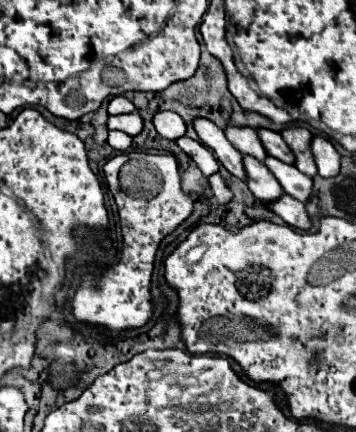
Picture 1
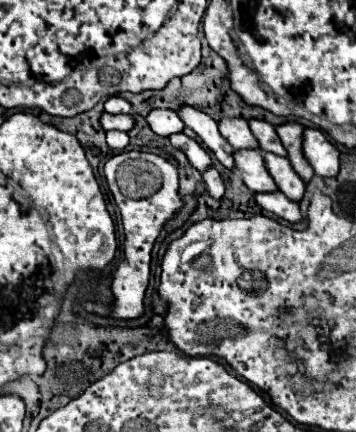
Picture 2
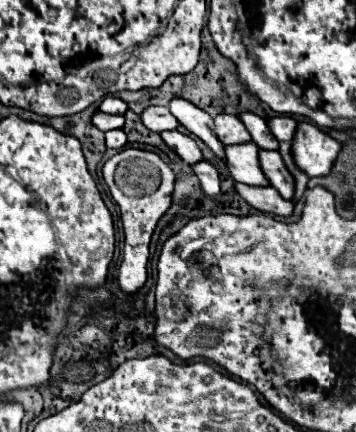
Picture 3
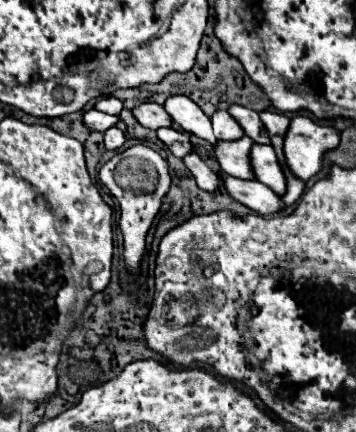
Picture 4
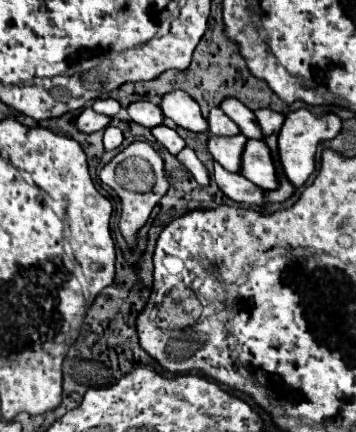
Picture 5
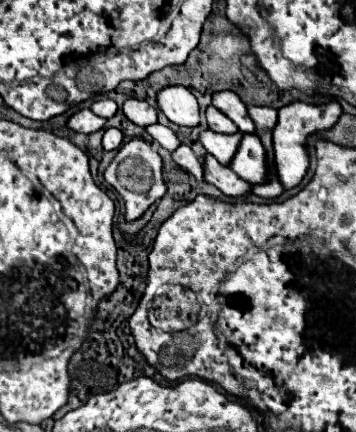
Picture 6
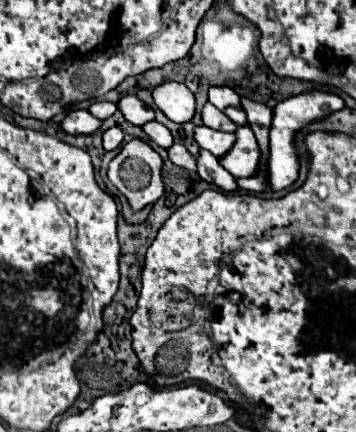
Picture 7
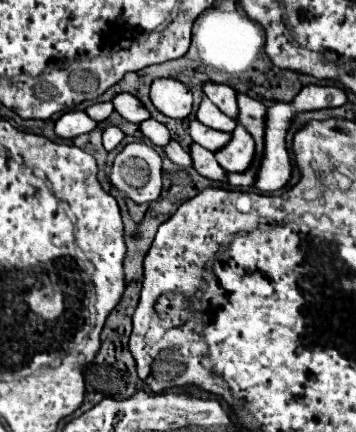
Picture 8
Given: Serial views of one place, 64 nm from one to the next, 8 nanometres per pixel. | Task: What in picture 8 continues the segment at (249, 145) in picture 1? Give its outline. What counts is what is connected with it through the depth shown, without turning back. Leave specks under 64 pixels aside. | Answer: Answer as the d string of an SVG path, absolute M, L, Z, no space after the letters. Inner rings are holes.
M204 98L200 108L198 108L198 120L202 124L206 124L208 128L222 130L222 132L232 132L236 128L236 122L232 118L224 116L208 98Z

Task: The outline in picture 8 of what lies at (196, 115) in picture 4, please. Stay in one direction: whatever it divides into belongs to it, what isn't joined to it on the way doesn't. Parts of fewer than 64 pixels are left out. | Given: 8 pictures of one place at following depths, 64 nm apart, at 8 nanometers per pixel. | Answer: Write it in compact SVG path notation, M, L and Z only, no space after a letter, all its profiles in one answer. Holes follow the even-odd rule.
M162 78L150 86L152 104L168 118L184 120L192 112L192 92L178 80Z

